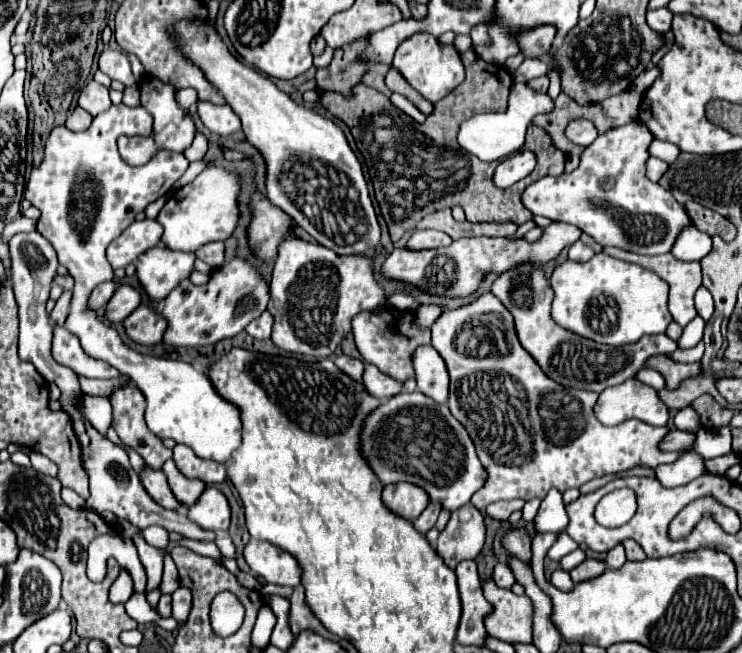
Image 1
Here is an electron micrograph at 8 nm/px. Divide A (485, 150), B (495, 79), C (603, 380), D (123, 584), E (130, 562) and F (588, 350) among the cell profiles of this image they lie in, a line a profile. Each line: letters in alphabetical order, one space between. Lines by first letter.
A
B
C F
D
E

